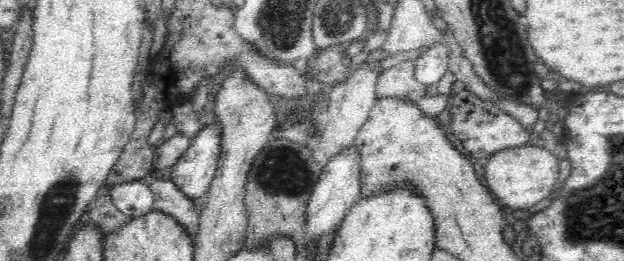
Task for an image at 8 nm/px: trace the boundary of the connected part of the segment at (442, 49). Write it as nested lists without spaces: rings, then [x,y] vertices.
[[[438,40],[418,56],[414,76],[418,82],[426,86],[438,84],[448,71],[448,64],[450,64],[450,49],[444,41]]]

